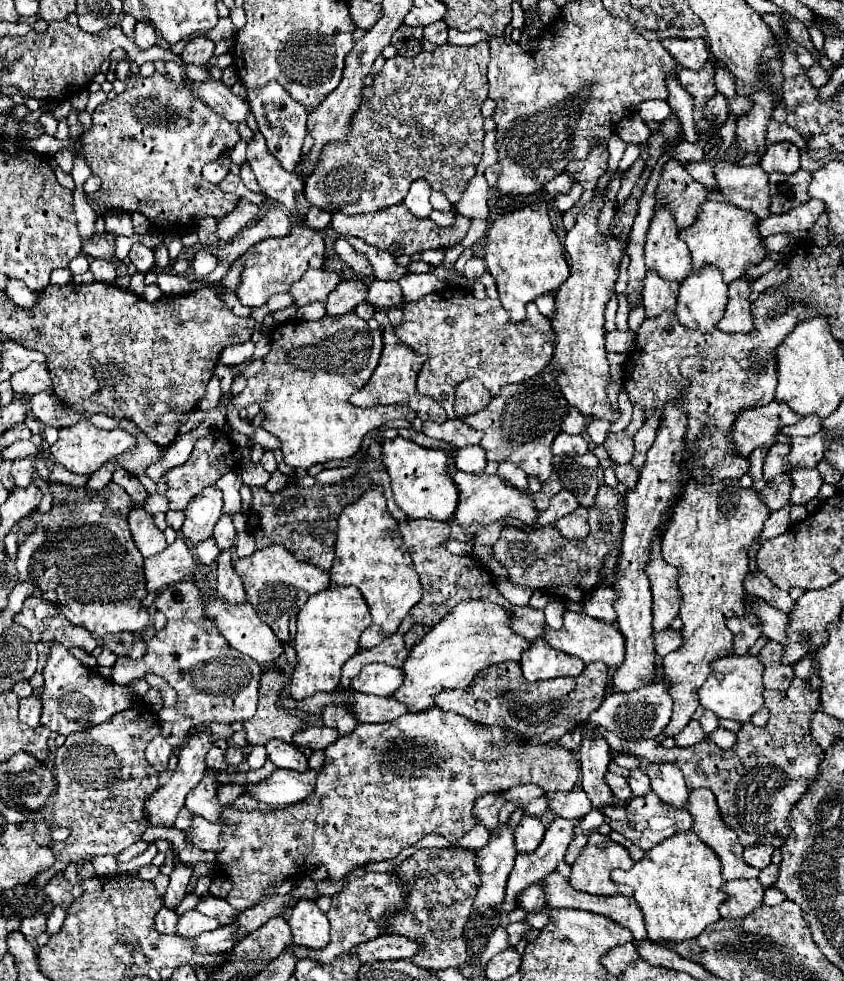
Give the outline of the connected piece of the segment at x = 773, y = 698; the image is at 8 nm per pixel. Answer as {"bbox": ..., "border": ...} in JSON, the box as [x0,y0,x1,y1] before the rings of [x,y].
{"bbox":[599,675,823,847],"border":[[[817,675],[811,681],[793,677],[787,691],[765,689],[765,707],[771,713],[771,719],[765,727],[755,727],[751,723],[743,723],[737,733],[737,743],[731,749],[717,747],[711,739],[703,739],[691,747],[671,747],[665,749],[657,739],[641,739],[641,741],[625,741],[607,729],[599,729],[607,739],[609,747],[617,753],[629,753],[639,761],[675,761],[689,789],[707,787],[713,791],[723,821],[737,831],[743,847],[769,843],[779,847],[787,835],[787,813],[795,801],[807,791],[807,785],[817,775],[819,763],[823,759],[823,751],[815,745],[813,737],[807,733],[807,721],[811,713],[819,709],[819,685],[821,679]]]}

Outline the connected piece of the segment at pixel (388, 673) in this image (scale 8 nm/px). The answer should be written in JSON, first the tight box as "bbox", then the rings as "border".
{"bbox":[351,663,403,697],"border":[[[371,663],[361,669],[361,673],[351,681],[351,689],[359,693],[389,697],[403,685],[403,671],[399,667]]]}

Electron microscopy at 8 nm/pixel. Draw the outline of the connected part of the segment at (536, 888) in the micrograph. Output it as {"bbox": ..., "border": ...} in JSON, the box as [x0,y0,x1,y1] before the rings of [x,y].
{"bbox":[519,881,547,911],"border":[[[543,881],[531,885],[525,889],[525,893],[519,895],[519,907],[527,909],[527,911],[539,911],[547,905],[547,897],[545,897],[545,889],[541,889]]]}

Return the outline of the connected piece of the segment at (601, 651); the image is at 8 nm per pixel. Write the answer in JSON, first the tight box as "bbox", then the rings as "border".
{"bbox":[543,611,625,673],"border":[[[575,611],[563,613],[563,629],[561,631],[551,631],[547,627],[543,639],[553,649],[563,651],[563,653],[569,653],[573,657],[579,657],[585,665],[591,665],[591,663],[601,661],[601,663],[607,665],[607,669],[611,673],[623,663],[623,657],[625,657],[625,637],[621,635],[621,631],[615,625],[607,623],[607,621],[591,619],[585,613],[575,613]]]}

